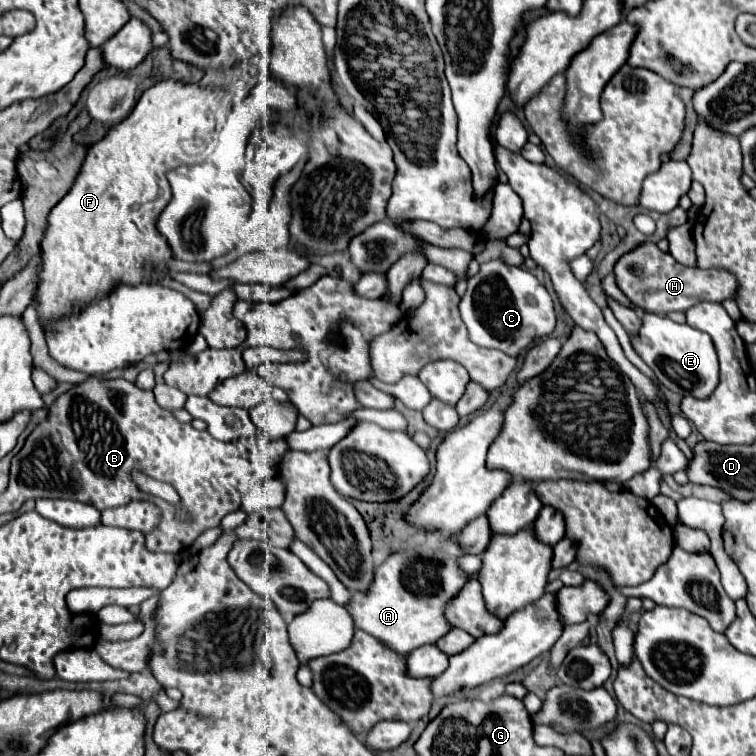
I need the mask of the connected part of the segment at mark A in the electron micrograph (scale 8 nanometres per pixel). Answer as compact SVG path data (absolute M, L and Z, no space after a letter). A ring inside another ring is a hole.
M441 532L429 534L425 544L393 552L381 566L375 568L375 576L367 592L351 592L351 600L345 604L345 610L355 620L355 628L369 632L401 656L407 656L423 644L437 642L451 628L443 618L443 608L467 582L465 572L455 564L455 558L461 554L463 552L457 548L455 538L449 534L443 536ZM411 572L425 572L425 586L417 584L417 574ZM409 582L415 582L413 586L417 592L411 590Z

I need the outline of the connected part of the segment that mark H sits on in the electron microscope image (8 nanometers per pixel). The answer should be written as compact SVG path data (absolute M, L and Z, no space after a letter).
M643 242L623 254L615 264L615 278L621 292L643 312L667 315L667 312L686 312L697 302L723 302L725 298L733 298L737 290L735 276L729 276L725 270L701 270L689 268L679 262L669 252L661 252L657 244Z

